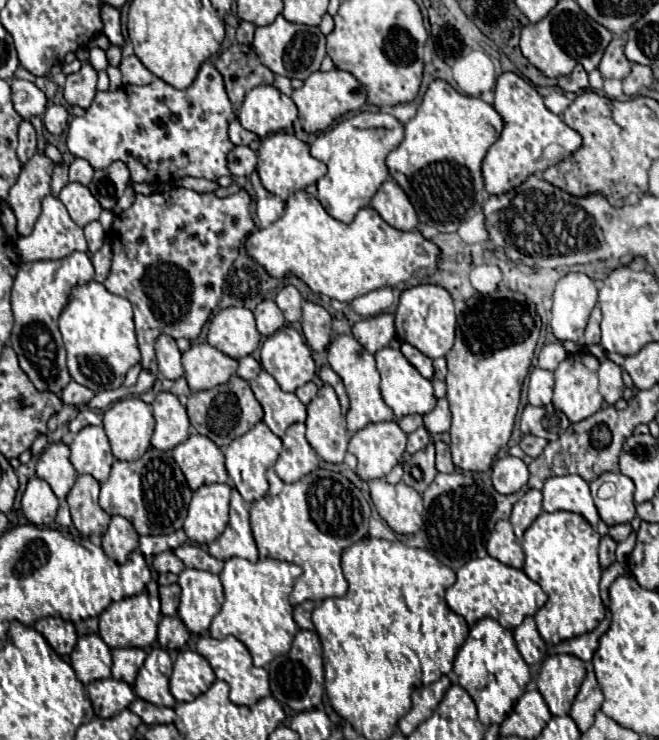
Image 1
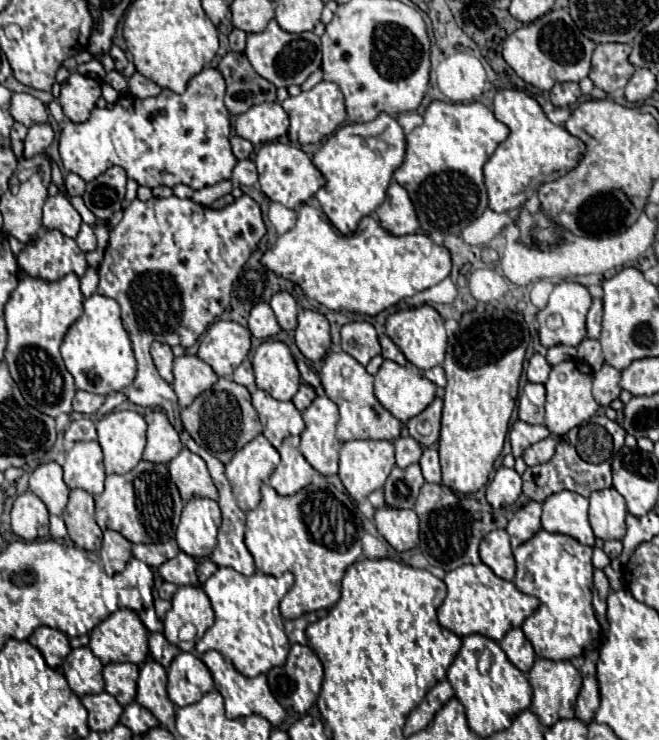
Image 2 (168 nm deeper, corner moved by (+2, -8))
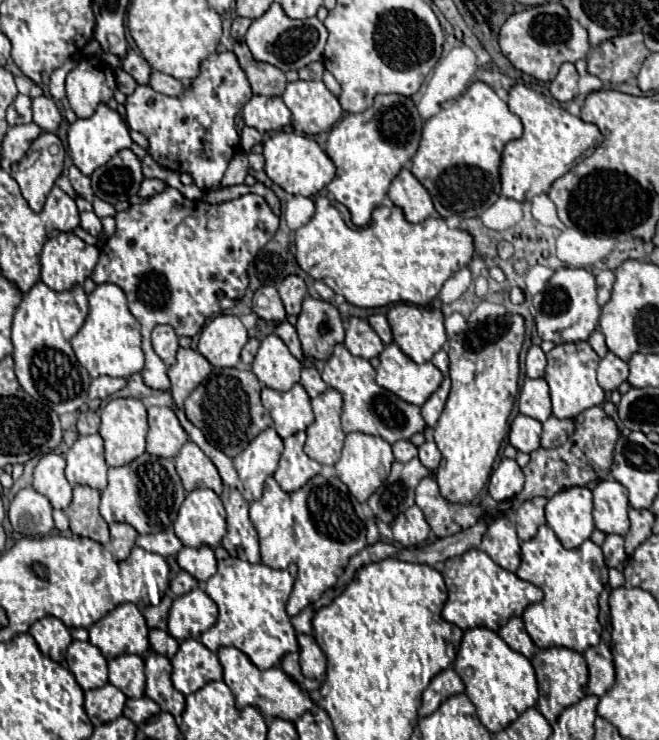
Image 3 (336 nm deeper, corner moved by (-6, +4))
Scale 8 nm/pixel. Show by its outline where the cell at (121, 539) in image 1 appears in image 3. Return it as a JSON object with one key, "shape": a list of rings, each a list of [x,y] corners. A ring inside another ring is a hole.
{"shape":[[[111,524],[111,552],[117,556],[117,560],[125,560],[131,552],[131,548],[135,546],[135,538],[137,538],[137,530],[129,524]]]}

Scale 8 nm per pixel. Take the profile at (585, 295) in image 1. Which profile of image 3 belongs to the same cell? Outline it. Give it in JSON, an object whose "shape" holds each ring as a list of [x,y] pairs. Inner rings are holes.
{"shape":[[[559,268],[549,278],[547,288],[533,298],[537,334],[543,340],[561,344],[587,340],[593,330],[599,326],[599,304],[597,304],[597,286],[595,276],[585,268]]]}

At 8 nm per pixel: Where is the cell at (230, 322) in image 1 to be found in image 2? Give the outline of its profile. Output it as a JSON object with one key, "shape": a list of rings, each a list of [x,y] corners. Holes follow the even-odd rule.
{"shape":[[[217,320],[203,334],[197,356],[219,376],[229,378],[233,370],[247,358],[249,350],[251,334],[247,328],[233,320]]]}

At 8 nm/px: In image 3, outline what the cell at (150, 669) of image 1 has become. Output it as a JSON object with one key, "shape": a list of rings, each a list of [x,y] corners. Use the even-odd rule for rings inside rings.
{"shape":[[[149,652],[145,658],[145,676],[147,676],[147,688],[145,696],[151,698],[161,706],[161,710],[175,716],[177,722],[181,722],[181,714],[185,708],[185,696],[177,692],[171,684],[171,662],[169,658]]]}

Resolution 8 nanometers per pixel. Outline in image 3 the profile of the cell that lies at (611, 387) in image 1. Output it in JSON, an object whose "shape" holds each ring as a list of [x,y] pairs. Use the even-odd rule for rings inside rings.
{"shape":[[[607,352],[605,358],[599,362],[599,370],[597,370],[597,380],[599,386],[607,392],[617,390],[617,386],[621,382],[625,382],[629,376],[629,366],[627,362],[623,362],[621,358],[617,358],[613,352]]]}

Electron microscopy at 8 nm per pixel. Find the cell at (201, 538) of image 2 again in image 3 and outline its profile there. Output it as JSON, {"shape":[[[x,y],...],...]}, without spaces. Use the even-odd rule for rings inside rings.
{"shape":[[[197,488],[189,492],[173,526],[183,546],[217,548],[227,532],[221,498],[209,488]]]}

